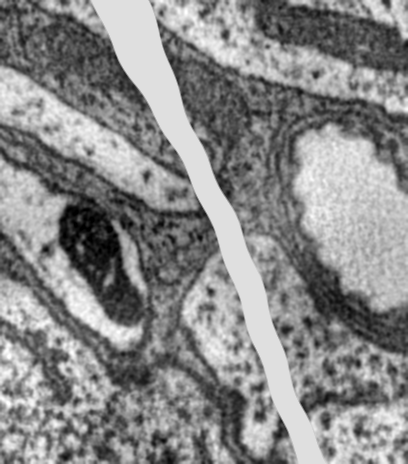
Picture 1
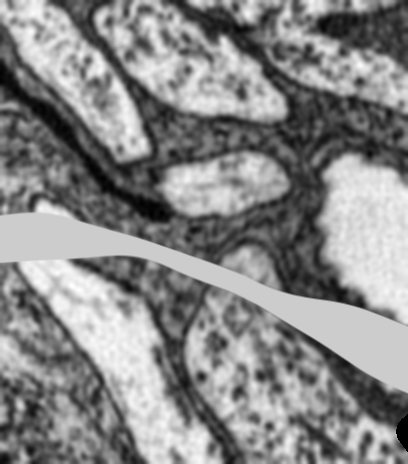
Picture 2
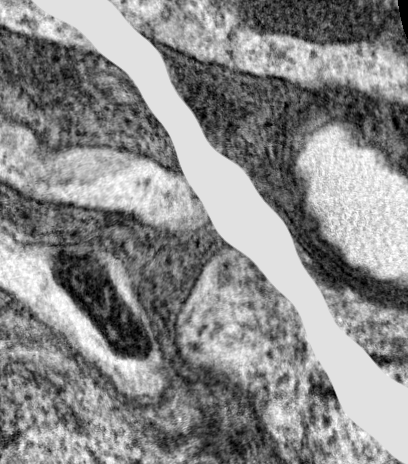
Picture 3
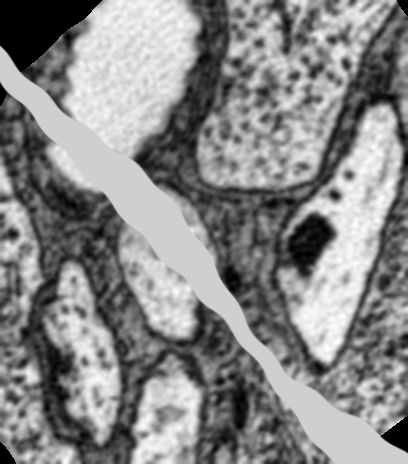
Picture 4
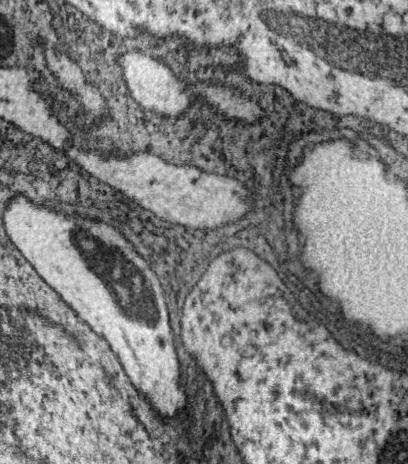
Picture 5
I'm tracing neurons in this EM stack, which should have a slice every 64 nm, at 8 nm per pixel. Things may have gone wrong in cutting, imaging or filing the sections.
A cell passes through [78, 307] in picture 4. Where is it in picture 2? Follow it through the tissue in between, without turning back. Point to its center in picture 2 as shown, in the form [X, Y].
[204, 74]

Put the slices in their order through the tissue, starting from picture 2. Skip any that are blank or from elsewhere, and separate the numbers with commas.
2, 4, 5, 3, 1

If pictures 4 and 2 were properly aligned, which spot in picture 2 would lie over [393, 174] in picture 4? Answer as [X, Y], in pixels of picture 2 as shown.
[141, 433]

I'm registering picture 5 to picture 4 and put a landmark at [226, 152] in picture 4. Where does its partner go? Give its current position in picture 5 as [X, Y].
[241, 290]

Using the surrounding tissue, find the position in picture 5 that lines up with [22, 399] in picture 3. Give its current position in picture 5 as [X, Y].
[16, 347]

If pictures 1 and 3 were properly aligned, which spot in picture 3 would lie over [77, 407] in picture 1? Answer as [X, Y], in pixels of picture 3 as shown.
[101, 439]

